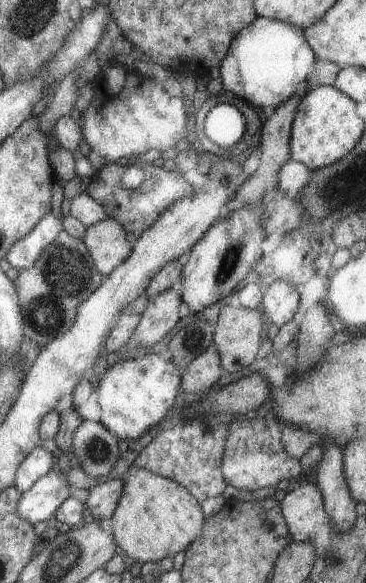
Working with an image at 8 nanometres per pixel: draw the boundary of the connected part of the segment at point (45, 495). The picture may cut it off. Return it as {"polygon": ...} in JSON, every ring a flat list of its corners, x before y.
{"polygon":[[50,469,27,491,21,494,17,513,35,525,38,521,50,520,59,506,75,492,61,470]]}

